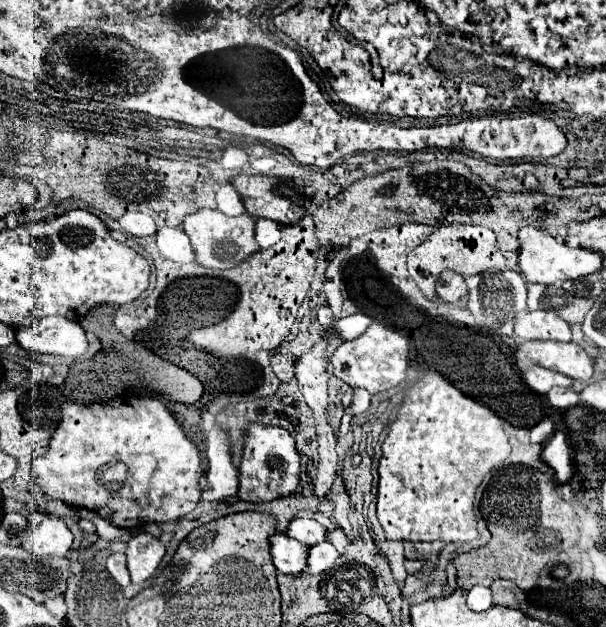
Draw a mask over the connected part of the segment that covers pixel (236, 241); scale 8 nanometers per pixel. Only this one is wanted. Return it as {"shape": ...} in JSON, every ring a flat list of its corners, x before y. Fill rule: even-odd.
{"shape":[[200,209,196,213,190,213,184,219,182,227,184,227,184,233,190,237,196,263,202,267,228,269,248,259,254,251,258,251,258,245,254,241,254,219,248,213,228,217,218,209]]}

